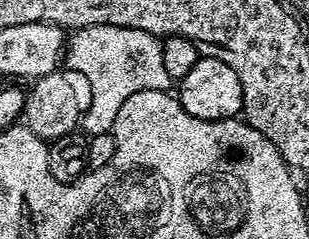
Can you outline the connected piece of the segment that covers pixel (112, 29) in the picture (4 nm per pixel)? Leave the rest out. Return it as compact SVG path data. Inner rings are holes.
M106 23L72 32L67 43L68 66L83 73L83 77L87 77L87 85L91 85L91 105L83 120L86 136L112 132L115 117L119 117L119 109L127 97L143 89L170 90L171 80L163 65L161 45L162 40L158 36L143 29Z

